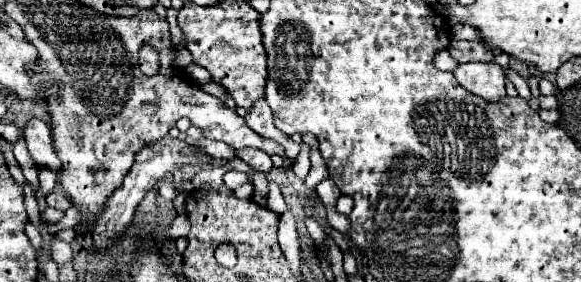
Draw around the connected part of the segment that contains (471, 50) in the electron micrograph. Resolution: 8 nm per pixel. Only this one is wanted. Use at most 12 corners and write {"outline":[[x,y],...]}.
{"outline":[[451,41],[449,53],[459,61],[493,61],[483,43]]}

